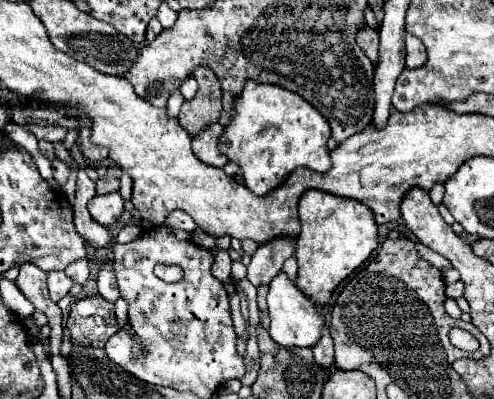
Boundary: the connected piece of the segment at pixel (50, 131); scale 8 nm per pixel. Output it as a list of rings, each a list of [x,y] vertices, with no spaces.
[[[26,125],[26,129],[40,141],[40,139],[44,139],[44,141],[50,141],[50,143],[54,143],[54,141],[62,141],[64,137],[66,137],[66,131],[64,131],[64,127],[40,127],[40,125]]]

